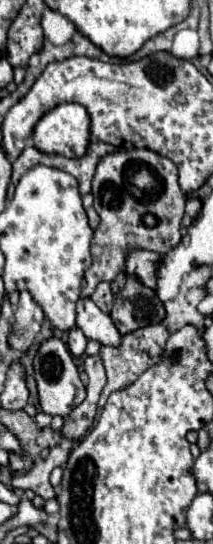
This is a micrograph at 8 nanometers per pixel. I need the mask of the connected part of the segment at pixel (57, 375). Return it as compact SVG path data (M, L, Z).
M56 336L48 338L38 348L38 352L34 356L34 378L36 378L36 386L38 386L38 396L40 396L40 408L46 414L52 414L52 416L58 414L58 416L66 418L72 412L72 408L76 408L86 398L86 390L80 380L78 368L70 356L70 350Z

